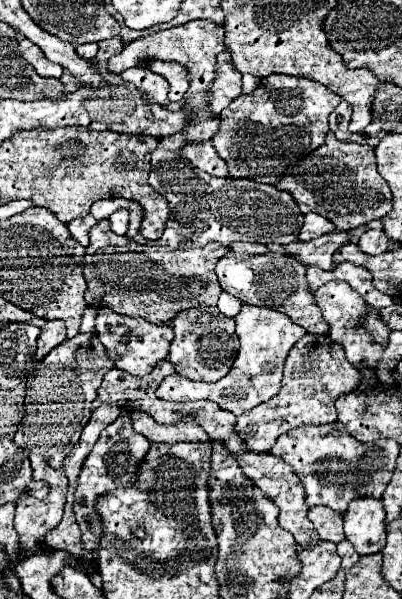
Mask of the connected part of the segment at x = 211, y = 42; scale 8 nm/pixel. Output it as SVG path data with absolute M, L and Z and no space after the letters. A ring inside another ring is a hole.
M193 20L193 22L187 22L183 26L159 30L155 34L133 40L131 44L127 44L123 48L121 54L117 54L109 60L109 70L115 74L121 74L123 70L135 66L141 56L151 56L157 60L183 62L183 66L189 70L189 78L191 78L191 86L185 92L185 100L187 100L185 108L195 110L199 120L209 120L213 116L207 116L207 112L203 112L201 108L203 108L203 104L207 104L207 90L211 86L211 80L215 78L215 56L223 50L225 50L223 48L223 28L217 28L217 24L211 24L209 20Z

